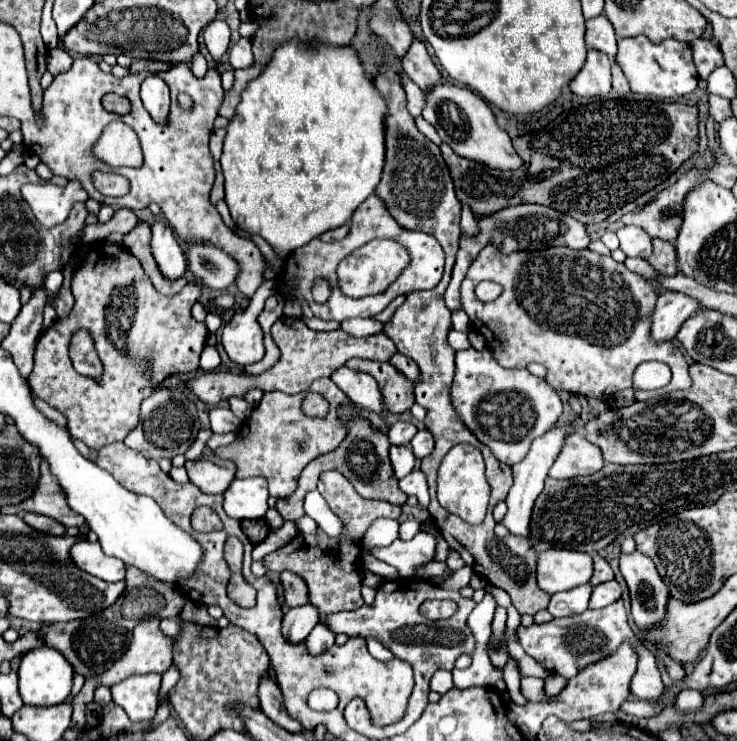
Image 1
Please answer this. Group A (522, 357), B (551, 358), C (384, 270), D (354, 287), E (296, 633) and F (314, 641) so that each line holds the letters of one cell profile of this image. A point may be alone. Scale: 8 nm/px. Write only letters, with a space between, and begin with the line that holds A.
A B
C D
E
F

